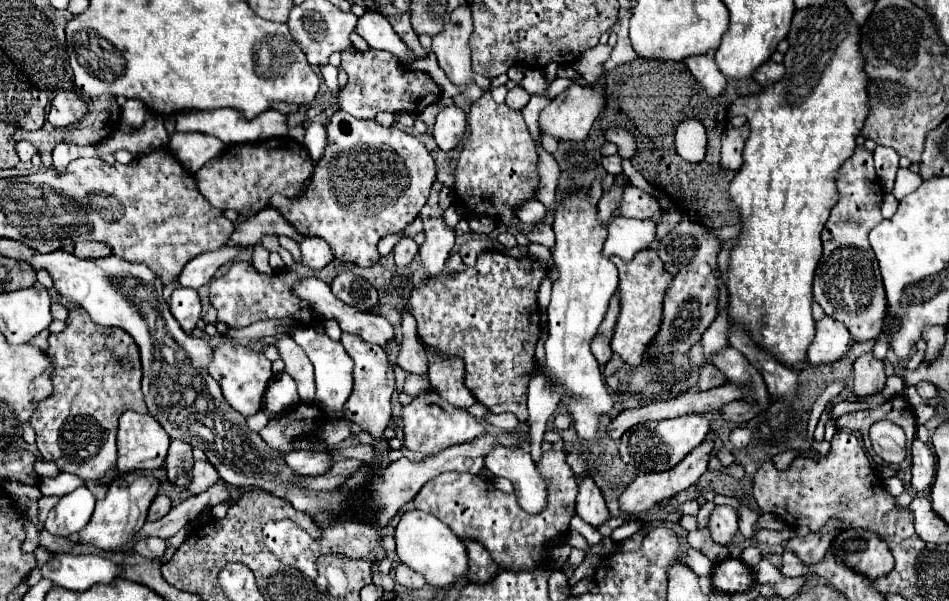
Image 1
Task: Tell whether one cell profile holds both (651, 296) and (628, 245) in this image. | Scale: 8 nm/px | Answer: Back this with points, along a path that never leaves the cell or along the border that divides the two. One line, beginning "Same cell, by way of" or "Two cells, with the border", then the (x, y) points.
Two cells, with the border (610, 259), (611, 257), (617, 256), (620, 257), (622, 260), (632, 261), (632, 259), (636, 256), (638, 252), (644, 249), (648, 249)

